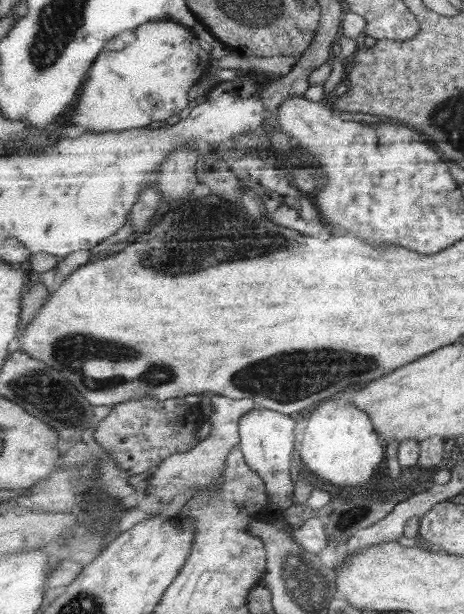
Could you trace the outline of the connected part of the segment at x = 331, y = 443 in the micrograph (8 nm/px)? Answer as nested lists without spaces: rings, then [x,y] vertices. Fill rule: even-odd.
[[[347,394],[340,396],[346,399],[344,405],[337,405],[330,398],[307,412],[308,424],[300,446],[300,458],[306,470],[318,480],[339,488],[358,487],[370,480],[374,468],[385,456],[386,446],[375,432],[368,414],[348,402]]]

